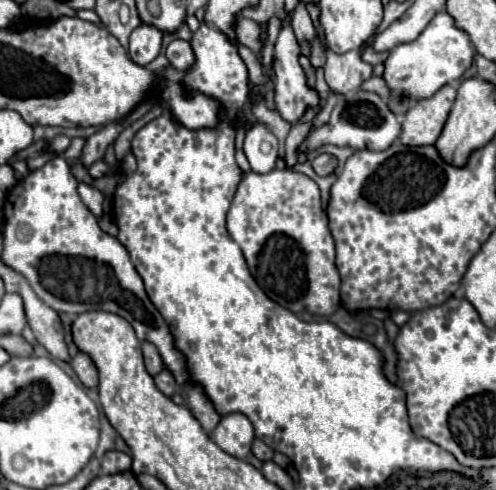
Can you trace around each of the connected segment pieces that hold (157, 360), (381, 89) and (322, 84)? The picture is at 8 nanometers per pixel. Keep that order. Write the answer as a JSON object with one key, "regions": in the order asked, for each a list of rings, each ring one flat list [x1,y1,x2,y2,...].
{"regions":[[[144,341,142,343,142,353,144,353,144,363,146,363,146,371,154,377,156,373,160,373,162,369,164,369,164,363,162,363,162,357,160,357,160,353,158,353,158,349,152,345,152,343,148,343,148,341]],[[372,77,372,79,368,79,366,83,362,83,360,89,364,89,364,91,374,91,374,93,380,95,382,99,388,99,388,95,390,95,390,91,388,91,388,87,386,87,386,83,384,83,382,77]],[[323,68,317,69,315,73,316,73,315,89,318,91,318,94,320,97,320,105,317,109,317,112,318,112,325,104,325,101,328,97,329,86,327,85,324,79,324,69]]]}

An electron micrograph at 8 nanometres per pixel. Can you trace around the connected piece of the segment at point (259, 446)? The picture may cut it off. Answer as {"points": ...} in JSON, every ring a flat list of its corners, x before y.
{"points":[[254,439,254,443,252,443,252,453,254,453,254,457,258,457,260,461,270,461,272,455,274,455,274,451,272,451,266,443,262,443,260,439]]}

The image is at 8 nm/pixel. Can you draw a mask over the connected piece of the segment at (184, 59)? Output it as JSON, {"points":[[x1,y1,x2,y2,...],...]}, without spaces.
{"points":[[174,39,172,45,170,45,170,51,166,51,166,57,168,57,170,65,174,69,180,69,180,71,188,71,192,67,192,63,194,63,192,47,184,39]]}

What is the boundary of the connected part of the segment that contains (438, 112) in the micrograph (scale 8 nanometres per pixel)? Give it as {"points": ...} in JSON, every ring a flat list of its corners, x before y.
{"points":[[444,85,430,99,422,99,410,105,402,121,400,143,410,147,434,145,438,135,442,133,446,117,454,105,454,99,456,99,456,87]]}

